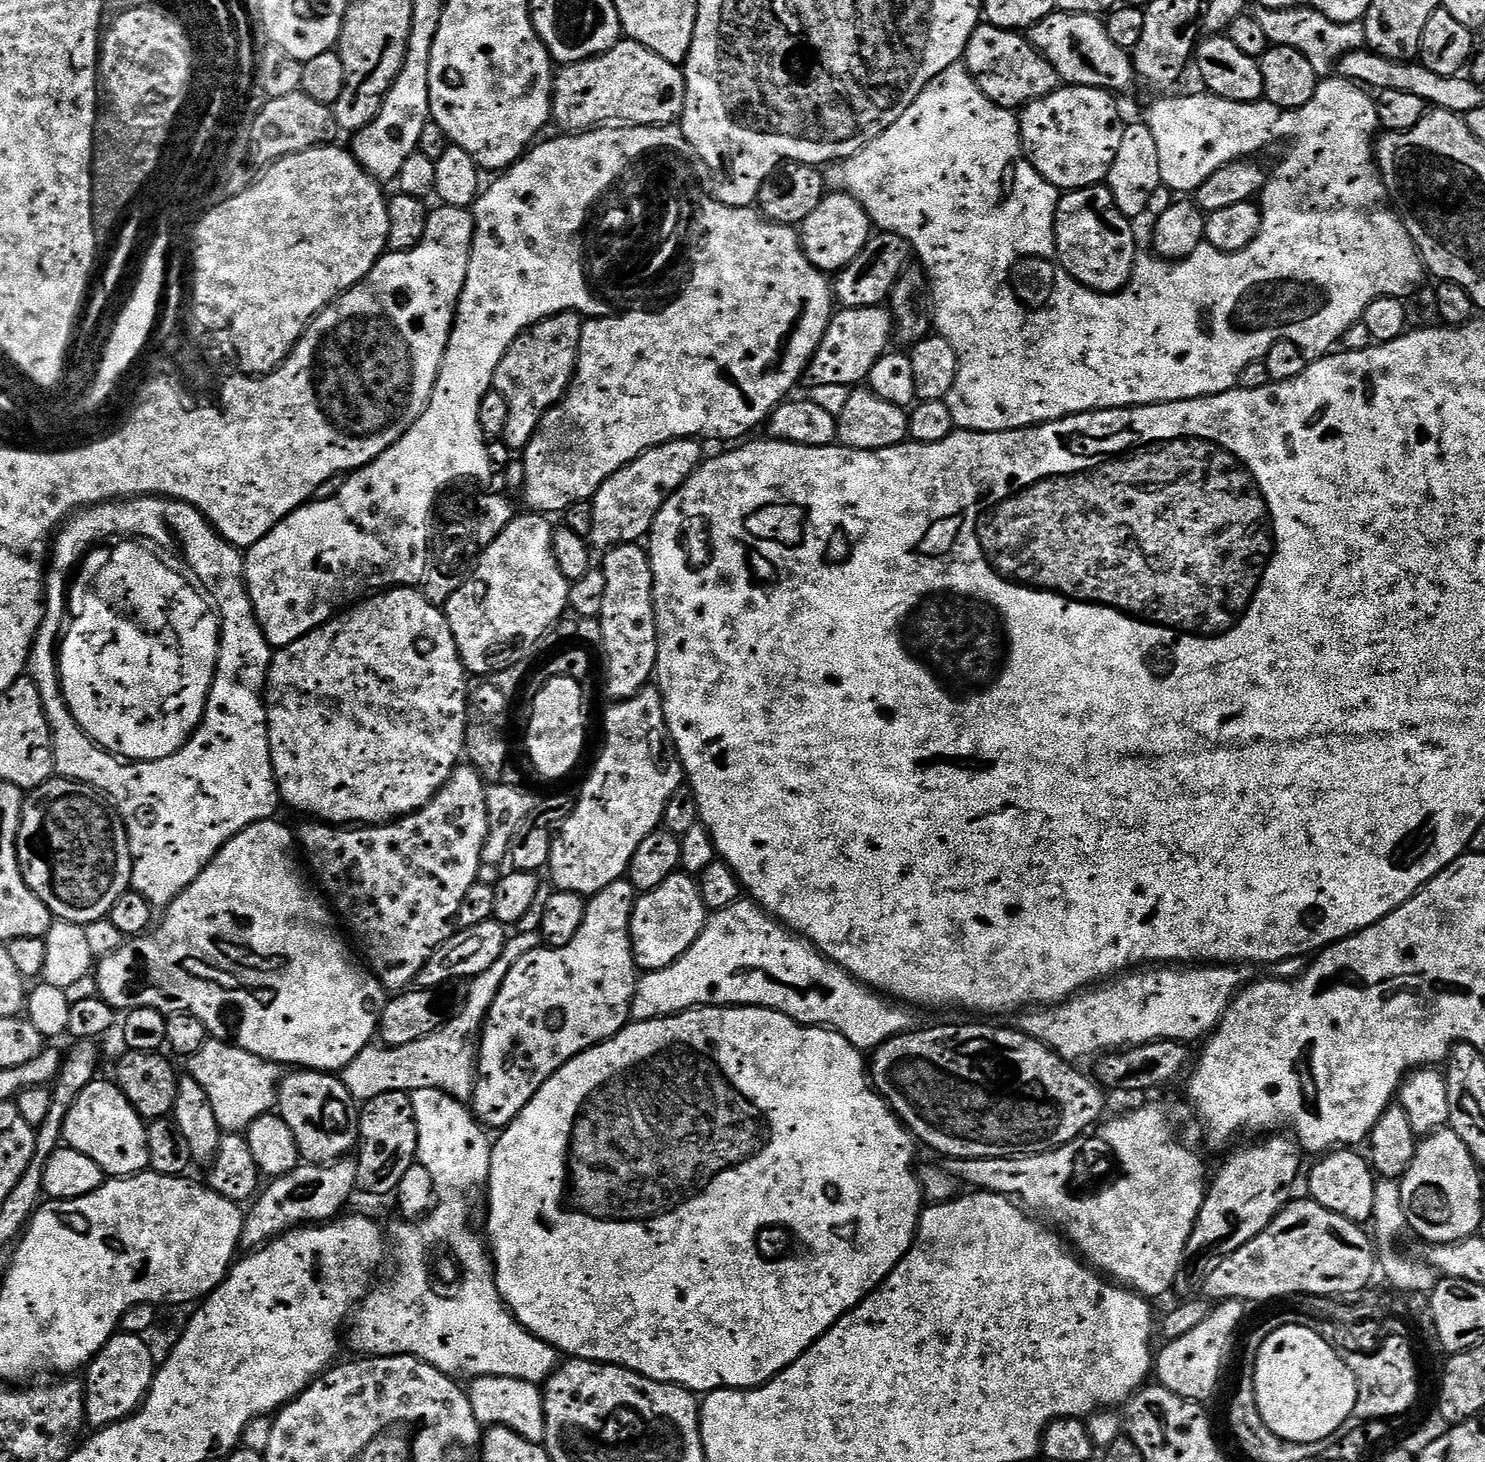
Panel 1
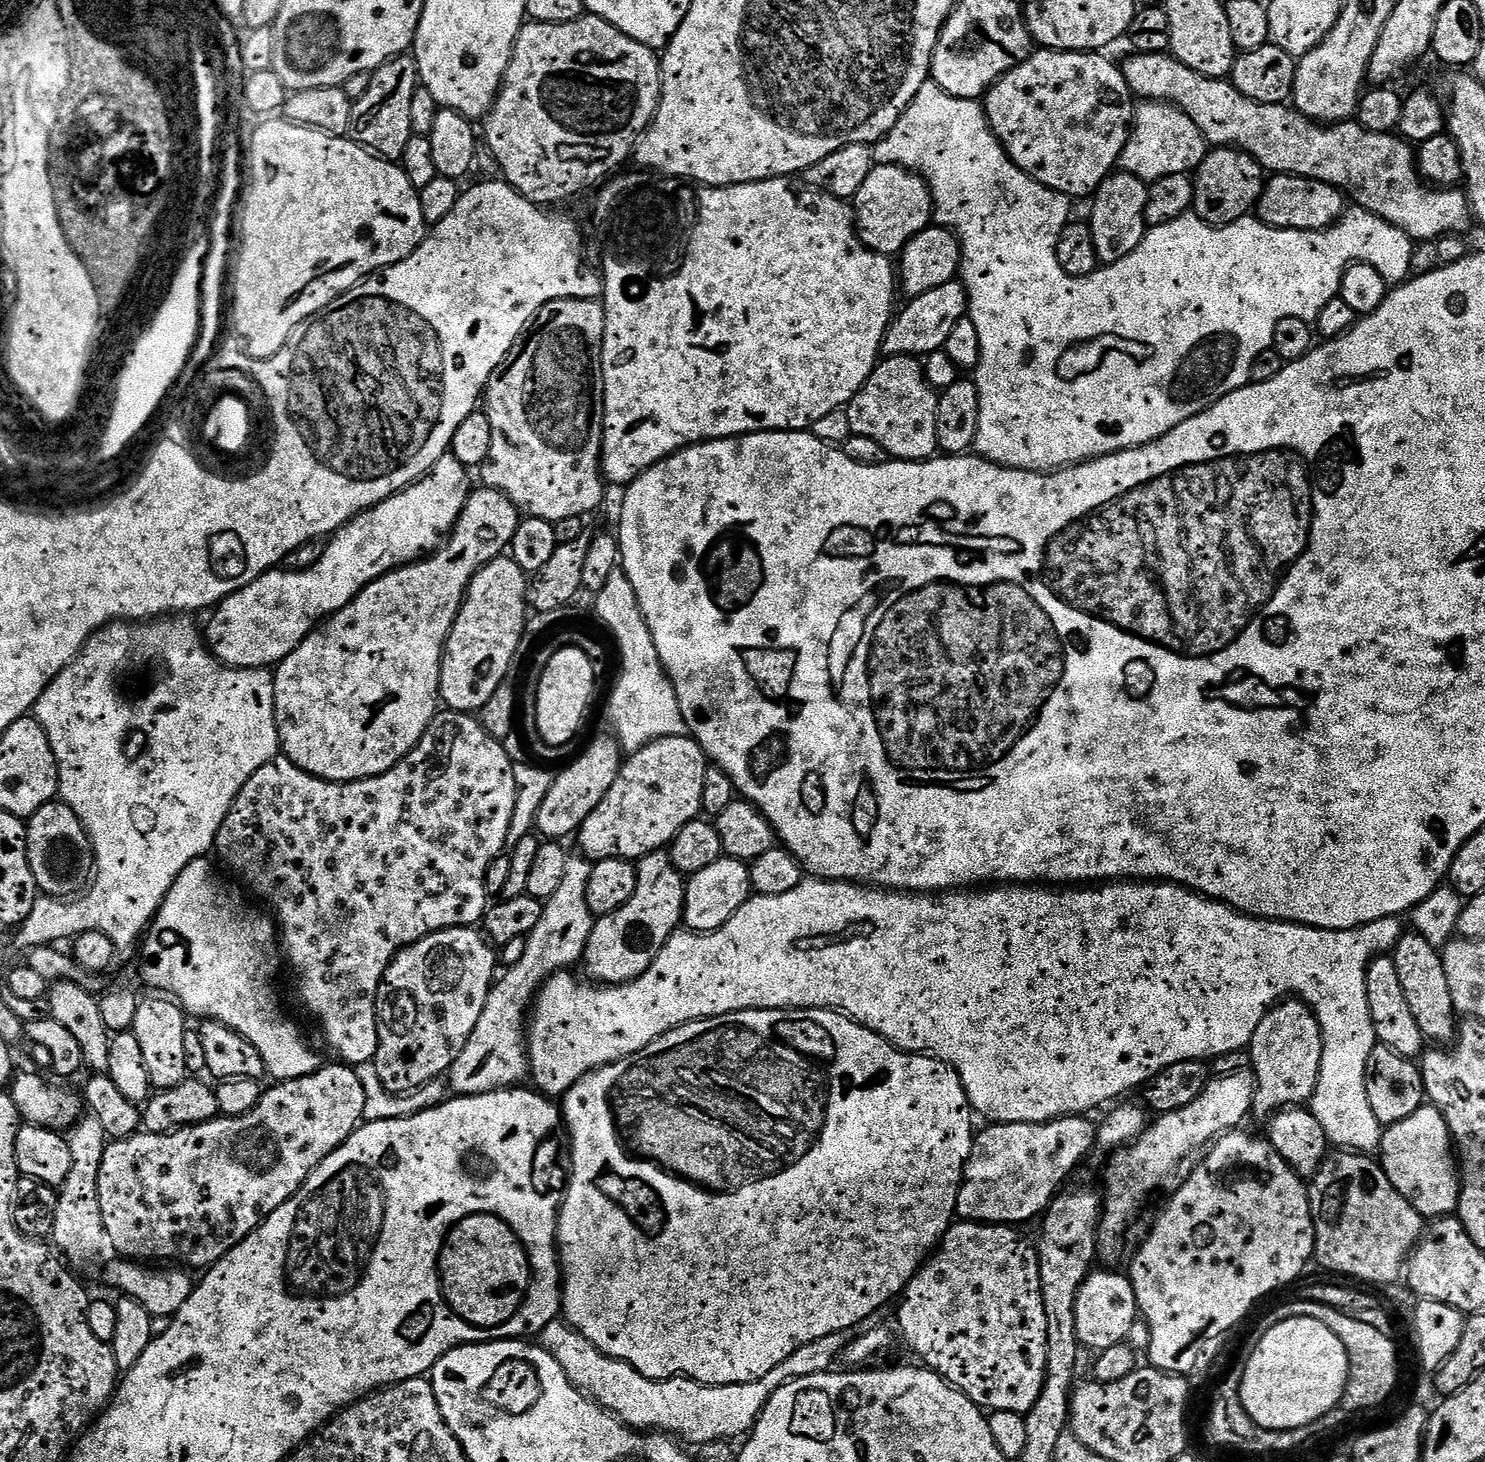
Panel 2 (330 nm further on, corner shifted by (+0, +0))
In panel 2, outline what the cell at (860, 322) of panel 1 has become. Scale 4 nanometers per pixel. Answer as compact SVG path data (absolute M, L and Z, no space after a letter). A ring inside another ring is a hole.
M953 282L946 286L934 286L926 294L913 296L904 309L893 315L888 332L884 335L884 356L915 356L923 358L932 352L943 349L950 329L957 324L968 311L968 297L964 294L964 285Z

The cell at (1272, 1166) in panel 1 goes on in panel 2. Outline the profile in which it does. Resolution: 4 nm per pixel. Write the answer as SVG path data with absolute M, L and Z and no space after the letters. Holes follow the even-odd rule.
M1285 998L1273 1004L1258 1022L1250 1045L1252 1067L1256 1075L1256 1093L1251 1115L1261 1122L1276 1115L1281 1108L1304 1106L1316 1089L1322 1062L1322 1030L1311 1008L1299 998Z

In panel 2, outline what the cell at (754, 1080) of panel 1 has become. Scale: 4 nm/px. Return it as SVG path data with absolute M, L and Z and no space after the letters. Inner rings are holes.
M751 1008L705 1020L695 1020L662 1034L654 1042L650 1042L650 1046L586 1074L562 1097L562 1124L566 1129L566 1136L568 1132L569 1138L572 1139L570 1171L566 1176L564 1201L556 1223L556 1242L562 1269L563 1319L574 1330L578 1330L582 1338L598 1346L602 1354L634 1366L638 1374L646 1374L646 1378L651 1380L687 1376L689 1380L697 1380L699 1384L741 1384L766 1378L766 1374L770 1374L774 1366L786 1362L786 1358L790 1358L794 1350L806 1346L806 1342L814 1342L814 1338L826 1338L826 1334L844 1332L862 1322L862 1318L870 1318L870 1314L874 1314L878 1309L891 1305L891 1300L893 1299L893 1303L903 1293L904 1287L916 1277L921 1264L932 1255L954 1223L958 1190L964 1181L964 1167L974 1139L974 1127L972 1128L971 1122L968 1121L968 1116L970 1117L970 1105L964 1087L958 1074L948 1065L933 1056L895 1048L886 1038L874 1034L874 1030L862 1026L843 1012L830 1008Z

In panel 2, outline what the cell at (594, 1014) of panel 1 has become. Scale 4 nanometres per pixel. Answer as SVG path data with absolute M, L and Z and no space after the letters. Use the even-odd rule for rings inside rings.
M661 850L646 854L636 864L638 886L634 886L634 894L630 902L609 916L601 916L593 923L592 933L588 939L588 948L583 954L583 967L588 967L588 972L593 981L605 984L625 984L637 980L646 969L654 962L654 958L666 946L666 942L681 927L684 919L684 886L686 877L676 869L671 855Z

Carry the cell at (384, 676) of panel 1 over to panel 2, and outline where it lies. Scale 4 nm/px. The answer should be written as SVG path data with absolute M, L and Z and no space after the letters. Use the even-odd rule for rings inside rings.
M477 487L469 495L466 506L449 534L448 539L436 549L435 552L416 561L415 564L406 564L403 568L395 568L384 576L379 576L374 582L370 582L360 593L358 593L346 607L338 610L335 614L327 617L316 629L310 633L305 640L299 644L290 655L279 664L274 672L274 706L276 707L276 729L280 735L280 752L294 762L294 766L301 768L306 774L317 776L323 780L329 780L335 784L345 784L351 780L365 780L371 776L382 774L393 768L426 734L430 722L436 717L441 707L440 698L440 663L444 657L444 644L448 640L450 630L458 618L458 610L464 601L464 595L468 593L470 582L474 574L483 564L489 564L501 555L502 550L507 549L514 538L514 530L518 530L522 514L502 494L493 488Z

